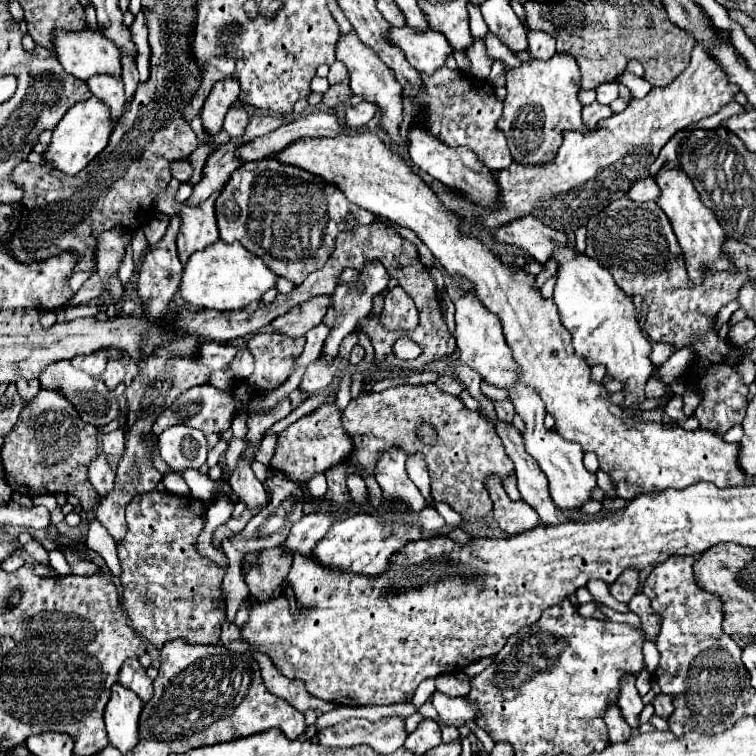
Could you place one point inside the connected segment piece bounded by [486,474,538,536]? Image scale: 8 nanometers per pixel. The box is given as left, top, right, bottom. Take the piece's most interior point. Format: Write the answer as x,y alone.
512,517

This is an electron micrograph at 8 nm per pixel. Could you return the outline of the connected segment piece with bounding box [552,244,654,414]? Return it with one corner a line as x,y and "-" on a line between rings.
568,244
556,248
552,258
560,262
554,300
562,326
572,336
572,346
576,354
584,356
590,366
604,364
610,376
626,382
626,400
622,406
626,414
634,414
634,404
640,404
640,398
644,396
644,386
654,370
654,364
648,360
652,346
638,326
632,298
618,288
612,274
604,266
600,266
586,254
576,254
574,246

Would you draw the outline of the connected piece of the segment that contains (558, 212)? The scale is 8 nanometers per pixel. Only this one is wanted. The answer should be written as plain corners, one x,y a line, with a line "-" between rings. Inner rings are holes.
696,44
690,66
670,86
652,88
642,100
632,98
624,112
604,120
598,130
590,130
588,134
564,132
564,142
552,164
522,166
512,162
508,170
496,172
504,208
490,212
474,204
474,210
482,212
488,228
500,228
530,214
546,222
546,226
574,236
574,230
586,226
594,214
610,202
624,198
634,182
650,176
650,164
676,132
716,114
738,92
738,86
728,82
718,62
710,58
702,44

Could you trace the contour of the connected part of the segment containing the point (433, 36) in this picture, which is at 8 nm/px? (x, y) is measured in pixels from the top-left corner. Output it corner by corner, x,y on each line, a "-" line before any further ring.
410,26
390,28
390,42
394,42
406,56
406,60
424,74
432,74
440,66
444,66
446,56
452,52
444,34
434,30
426,30
426,34
418,34
410,30

